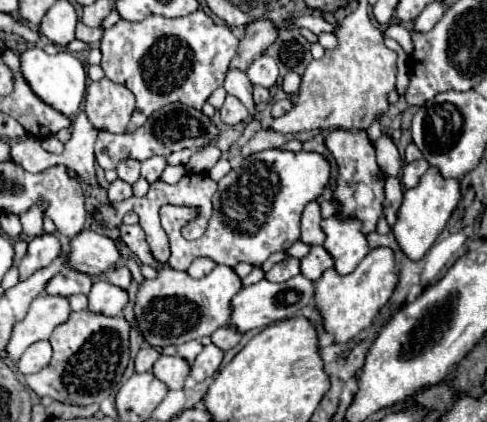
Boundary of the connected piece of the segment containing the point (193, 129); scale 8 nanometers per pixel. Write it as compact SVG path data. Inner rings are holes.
M169 104L169 106L153 112L149 116L149 120L135 132L123 132L123 134L99 132L97 144L95 144L95 158L101 168L109 170L109 168L115 168L125 158L147 160L155 154L167 156L167 154L171 154L175 150L183 150L183 148L201 148L209 140L217 140L219 134L221 134L221 130L201 110L195 110L195 108L183 106L183 104Z

